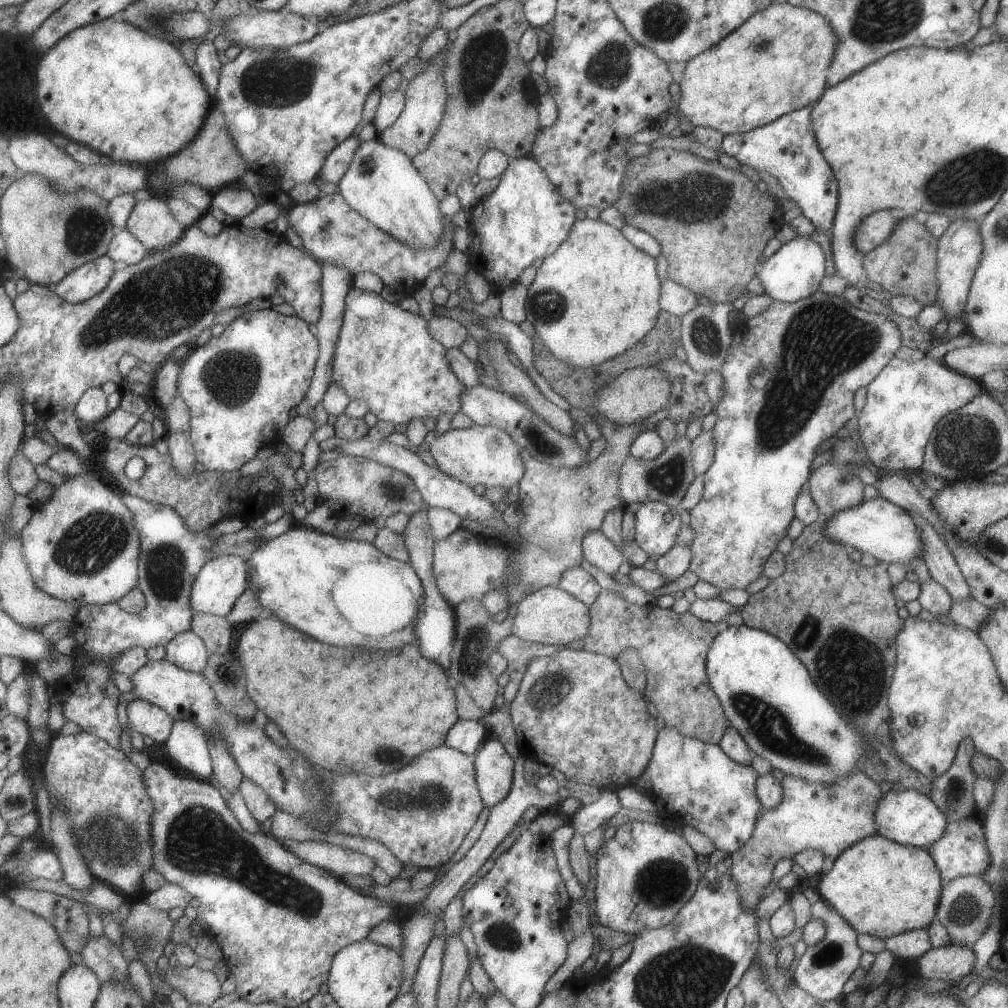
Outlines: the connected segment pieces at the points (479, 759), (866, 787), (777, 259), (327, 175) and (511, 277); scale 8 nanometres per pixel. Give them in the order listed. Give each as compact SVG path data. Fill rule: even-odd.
M485 740L473 755L475 782L484 807L504 800L511 789L514 760L499 740Z
M853 768L847 776L833 784L807 784L805 780L789 774L784 774L780 784L783 792L781 804L771 810L761 809L749 840L728 856L732 863L729 874L737 884L737 896L745 910L757 907L759 896L768 887L778 860L792 859L801 850L817 850L825 856L821 870L824 875L841 852L861 839L877 835L873 814L882 793L878 784L860 769Z
M796 236L790 242L780 244L779 250L765 258L755 272L755 278L761 284L763 294L781 303L793 303L816 292L820 289L820 282L824 276L825 254L819 244L805 236Z
M351 136L346 140L343 140L341 144L337 144L336 148L333 148L332 152L329 152L321 170L319 170L318 179L320 183L338 184L341 180L341 176L345 174L351 158L353 158L353 152L357 150L359 146L358 138Z
M530 156L510 158L507 168L501 175L497 188L485 200L475 204L469 212L469 229L472 236L468 251L469 264L475 272L482 275L491 286L492 292L499 294L507 286L519 283L521 272L535 260L551 255L569 234L576 222L577 208L555 191L545 172Z

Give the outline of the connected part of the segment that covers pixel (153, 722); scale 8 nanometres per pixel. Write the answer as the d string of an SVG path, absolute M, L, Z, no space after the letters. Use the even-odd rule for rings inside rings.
M134 699L127 704L127 728L124 728L119 736L119 749L127 755L130 749L130 736L136 732L155 740L155 742L167 741L172 730L173 720L167 712L161 708L146 702Z

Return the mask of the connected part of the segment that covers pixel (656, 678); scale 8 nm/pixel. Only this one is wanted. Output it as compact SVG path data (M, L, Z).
M601 589L595 602L588 608L589 628L587 628L587 634L581 638L583 642L581 648L589 653L597 653L613 659L623 654L627 648L635 650L646 673L643 696L647 702L653 704L657 716L663 721L663 726L677 730L681 736L689 736L707 744L718 745L728 725L721 704L709 687L705 671L705 656L720 626L697 620L693 614L676 614L672 609L658 608L653 602L644 606L631 604L613 590Z

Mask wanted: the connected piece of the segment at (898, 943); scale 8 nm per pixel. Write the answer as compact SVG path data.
M926 929L909 930L884 941L884 949L899 960L916 960L931 948Z

